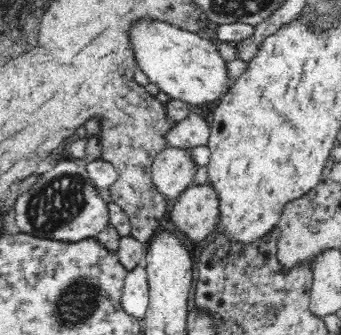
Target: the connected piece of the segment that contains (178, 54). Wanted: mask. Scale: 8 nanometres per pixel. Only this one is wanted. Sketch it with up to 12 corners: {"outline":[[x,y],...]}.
{"outline":[[140,17],[137,67],[170,100],[199,106],[228,88],[211,41]]}

